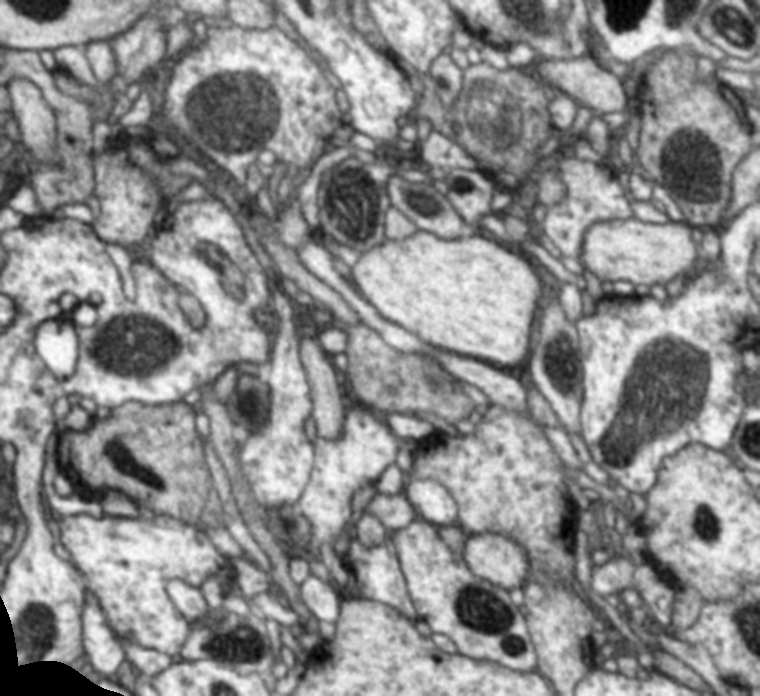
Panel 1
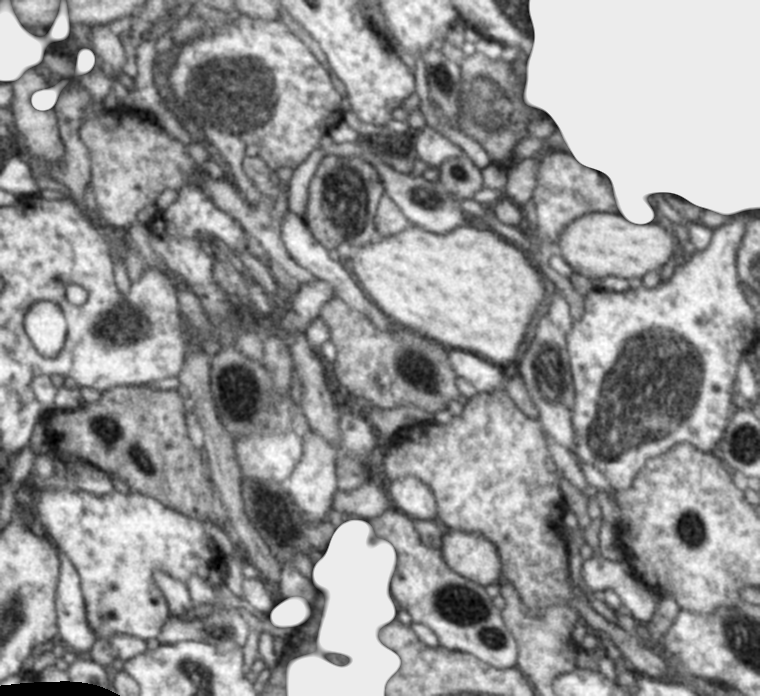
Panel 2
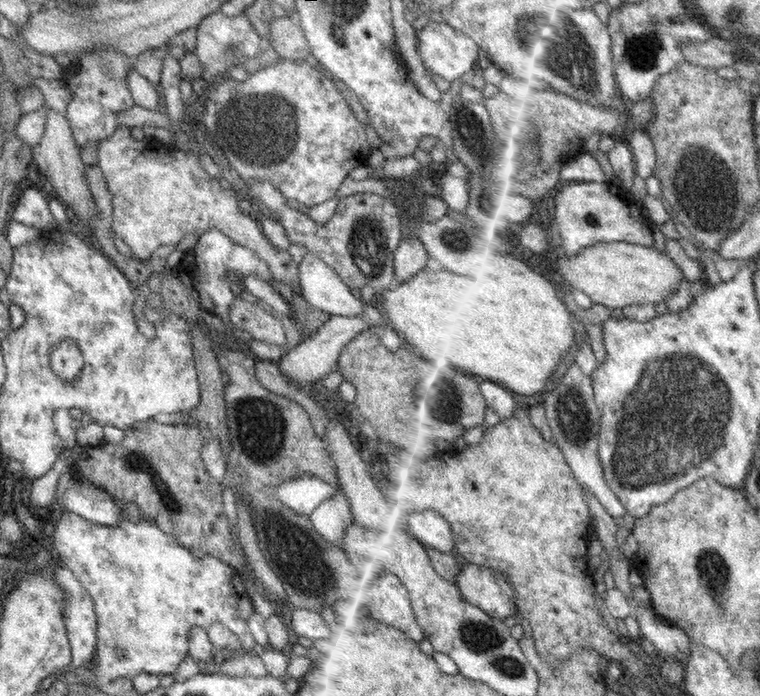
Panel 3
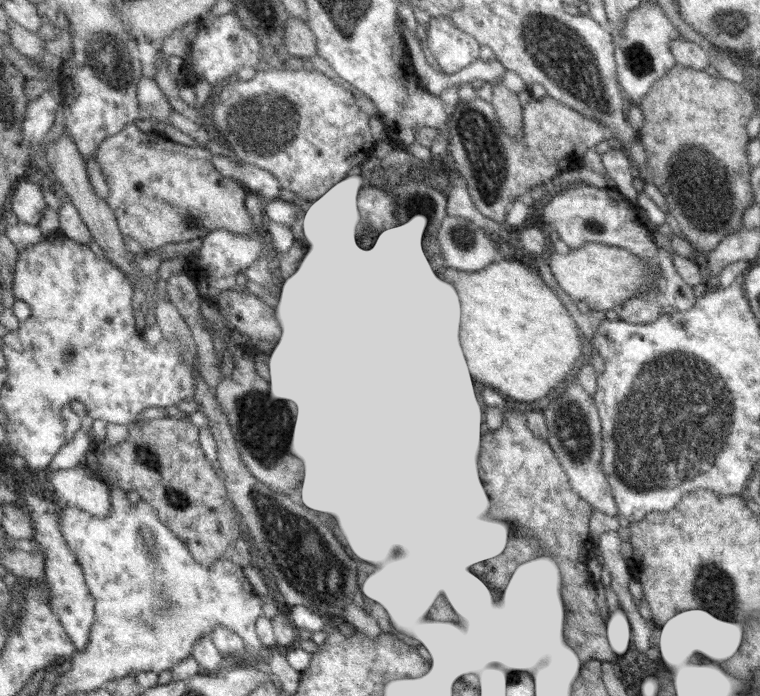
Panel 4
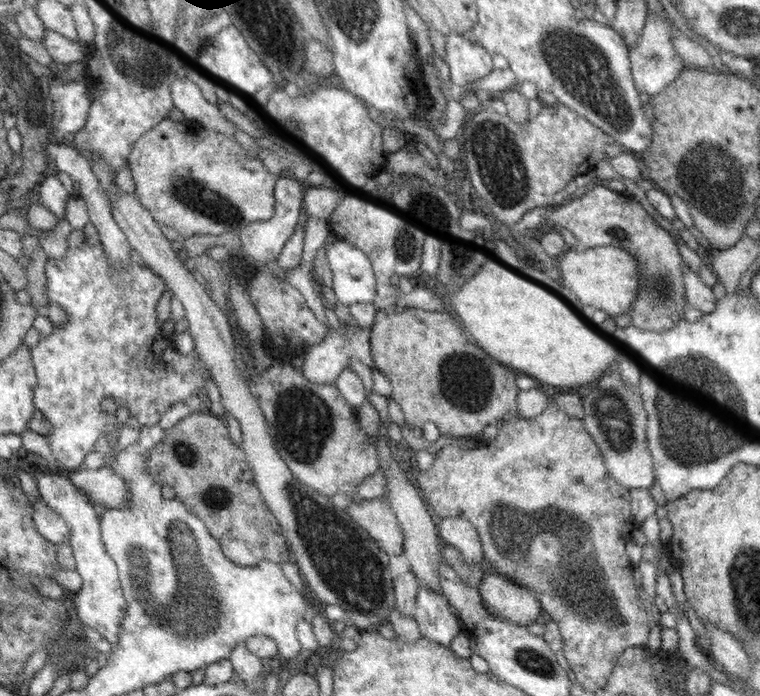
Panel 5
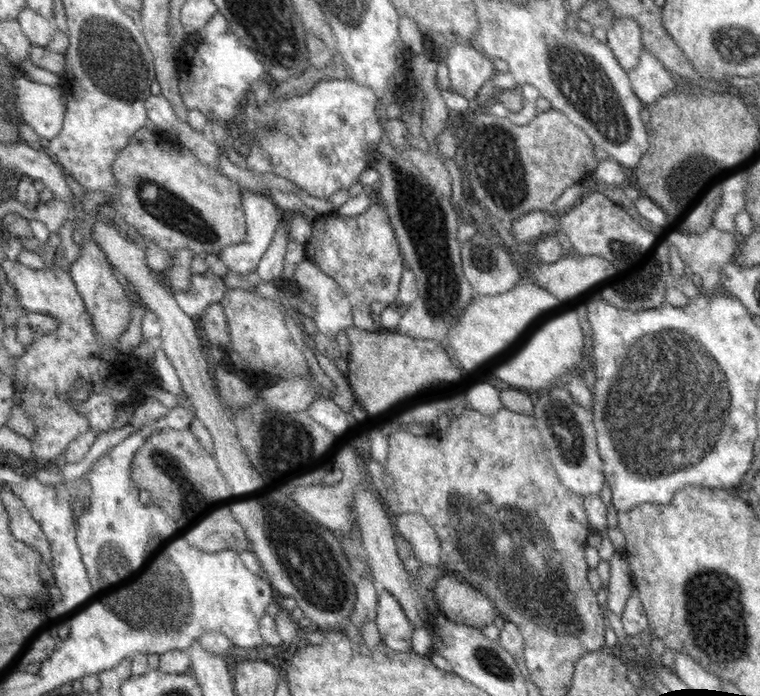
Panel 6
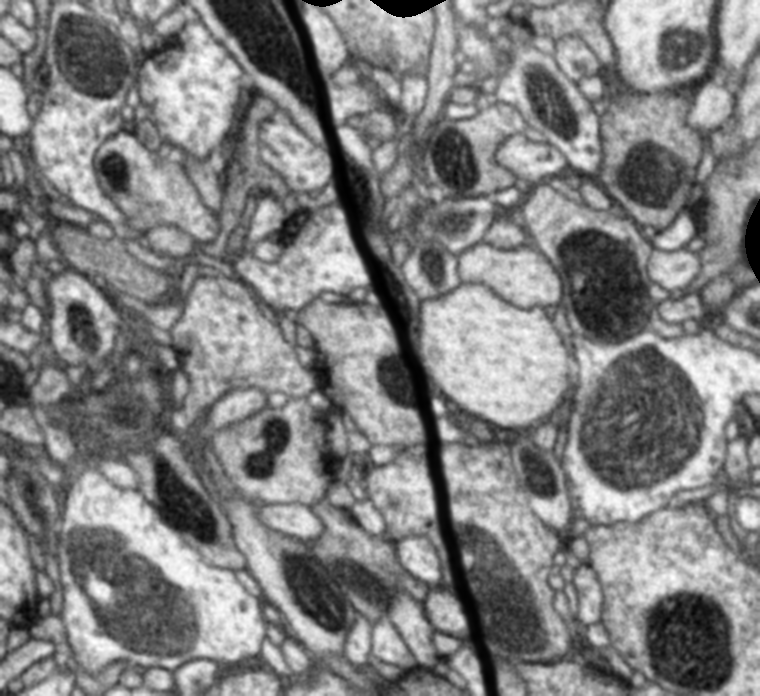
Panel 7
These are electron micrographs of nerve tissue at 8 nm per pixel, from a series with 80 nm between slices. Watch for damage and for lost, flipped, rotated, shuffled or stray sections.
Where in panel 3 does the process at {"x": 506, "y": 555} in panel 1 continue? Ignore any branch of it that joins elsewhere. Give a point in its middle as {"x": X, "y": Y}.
{"x": 486, "y": 588}

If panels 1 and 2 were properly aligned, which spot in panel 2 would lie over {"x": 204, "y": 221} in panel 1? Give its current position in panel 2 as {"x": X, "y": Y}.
{"x": 196, "y": 205}

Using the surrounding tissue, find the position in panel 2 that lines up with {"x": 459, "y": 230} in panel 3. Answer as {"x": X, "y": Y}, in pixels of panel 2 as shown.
{"x": 437, "y": 191}

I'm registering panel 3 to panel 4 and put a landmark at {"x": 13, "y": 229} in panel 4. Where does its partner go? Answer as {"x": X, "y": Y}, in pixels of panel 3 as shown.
{"x": 12, "y": 234}

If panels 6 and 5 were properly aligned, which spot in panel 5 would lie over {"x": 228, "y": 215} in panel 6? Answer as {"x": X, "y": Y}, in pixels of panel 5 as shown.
{"x": 254, "y": 196}

